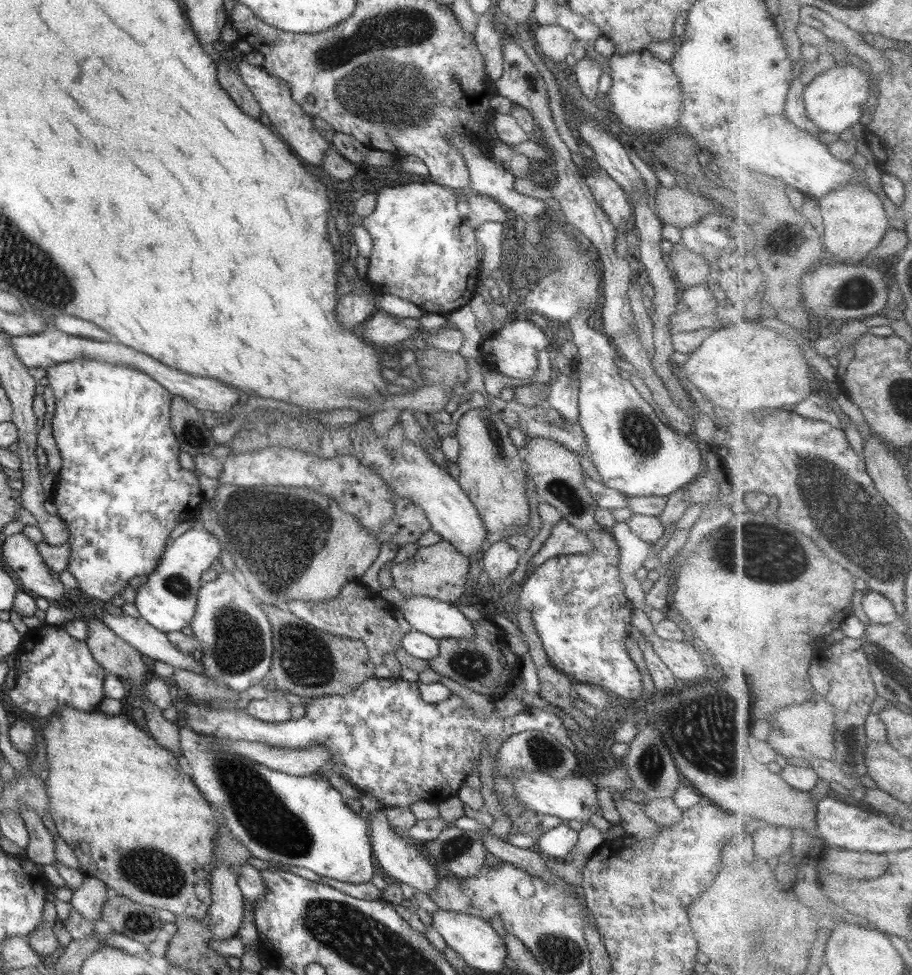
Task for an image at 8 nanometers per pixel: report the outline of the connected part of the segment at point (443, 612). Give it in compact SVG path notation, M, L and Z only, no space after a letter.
M412 596L399 604L402 617L412 625L412 630L432 638L474 638L474 623L470 621L455 605L448 602L428 598L428 596Z

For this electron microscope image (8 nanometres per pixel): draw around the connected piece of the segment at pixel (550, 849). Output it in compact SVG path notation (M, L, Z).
M561 823L556 828L548 830L537 840L537 848L541 854L548 854L550 858L566 860L579 837L578 825Z

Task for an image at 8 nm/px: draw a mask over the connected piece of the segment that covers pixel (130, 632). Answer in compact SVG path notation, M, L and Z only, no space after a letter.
M104 611L98 616L112 632L123 638L130 646L144 656L171 664L175 668L186 669L204 675L202 661L194 655L188 655L170 642L166 633L148 624L142 617L134 618L129 615L113 616Z

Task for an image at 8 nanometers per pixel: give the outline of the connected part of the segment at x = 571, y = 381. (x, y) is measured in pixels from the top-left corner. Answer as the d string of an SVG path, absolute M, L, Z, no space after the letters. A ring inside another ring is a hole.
M574 370L570 375L555 373L552 385L548 389L548 402L552 408L560 412L568 423L572 423L574 428L578 425L579 404L578 392L580 381L578 381L578 371Z

